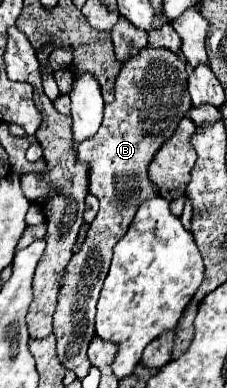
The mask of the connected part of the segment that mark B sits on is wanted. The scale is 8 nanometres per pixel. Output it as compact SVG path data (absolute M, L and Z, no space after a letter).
M146 46L122 66L116 78L114 102L104 106L100 130L78 144L78 160L90 164L90 194L100 200L100 210L92 228L88 228L80 252L70 258L60 278L58 306L54 312L58 358L72 372L88 372L92 366L86 350L96 334L96 300L110 268L112 248L126 234L138 206L158 194L158 188L146 176L150 158L174 134L186 110L192 108L190 96L186 94L186 76L186 62L182 58L166 48Z

